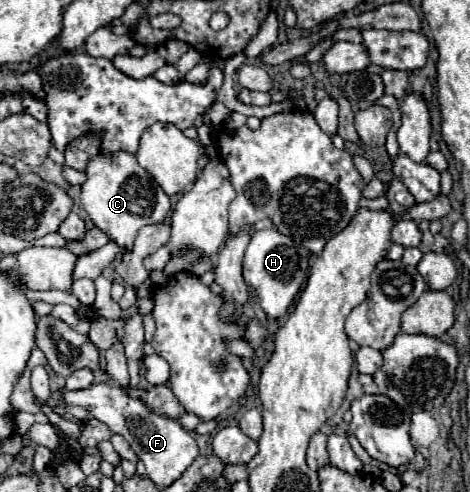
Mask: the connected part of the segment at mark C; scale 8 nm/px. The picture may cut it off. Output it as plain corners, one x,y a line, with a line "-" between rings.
99,153
87,165
87,181
81,185
81,203
89,215
89,219
109,235
117,245
131,249
137,237
137,231
145,225
163,223
171,211
169,197
165,191
149,179
149,173
137,163
131,153
117,153
115,157

